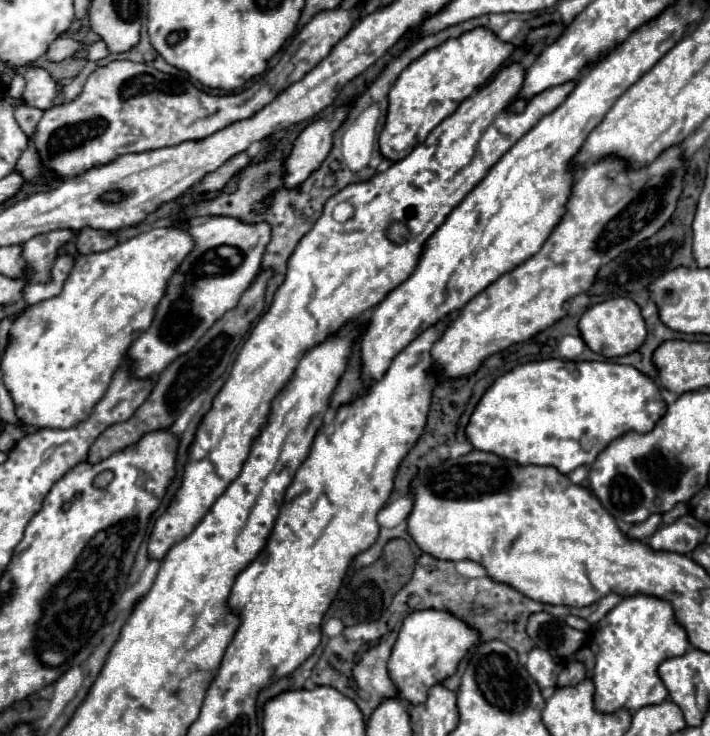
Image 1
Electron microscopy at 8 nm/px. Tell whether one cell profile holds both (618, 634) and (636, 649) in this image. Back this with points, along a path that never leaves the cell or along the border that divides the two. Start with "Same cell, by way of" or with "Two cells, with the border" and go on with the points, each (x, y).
Same cell, by way of (629, 642)

